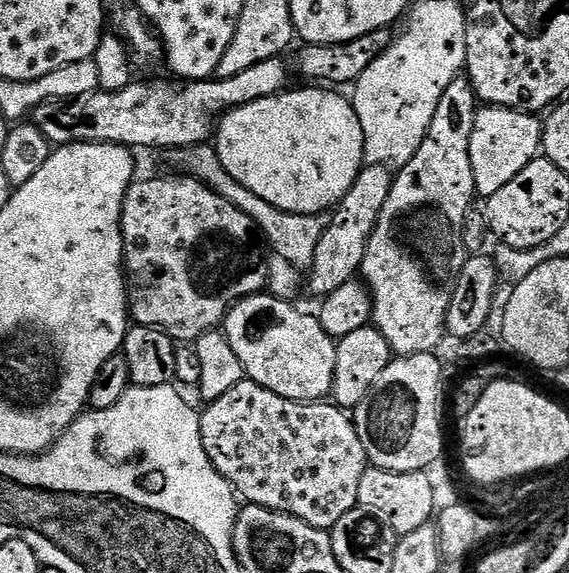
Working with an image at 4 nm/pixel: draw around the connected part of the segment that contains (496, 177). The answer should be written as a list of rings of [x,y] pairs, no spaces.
[[[486,106],[479,109],[476,128],[472,128],[470,155],[476,191],[483,199],[491,198],[508,180],[520,176],[524,168],[542,149],[542,122],[525,110],[509,110],[503,106]]]

